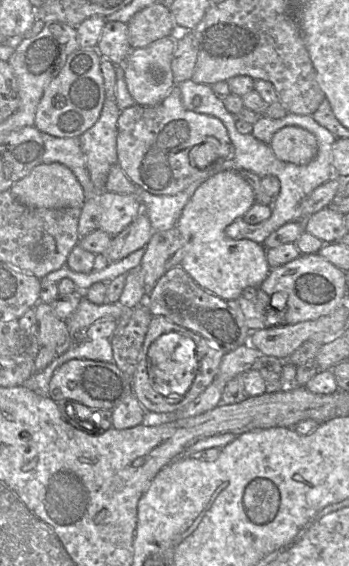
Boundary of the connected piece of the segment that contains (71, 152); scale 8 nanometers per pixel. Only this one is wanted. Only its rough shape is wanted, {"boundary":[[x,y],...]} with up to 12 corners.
{"boundary":[[41,133],[42,163],[61,163],[97,196],[79,137]]}

